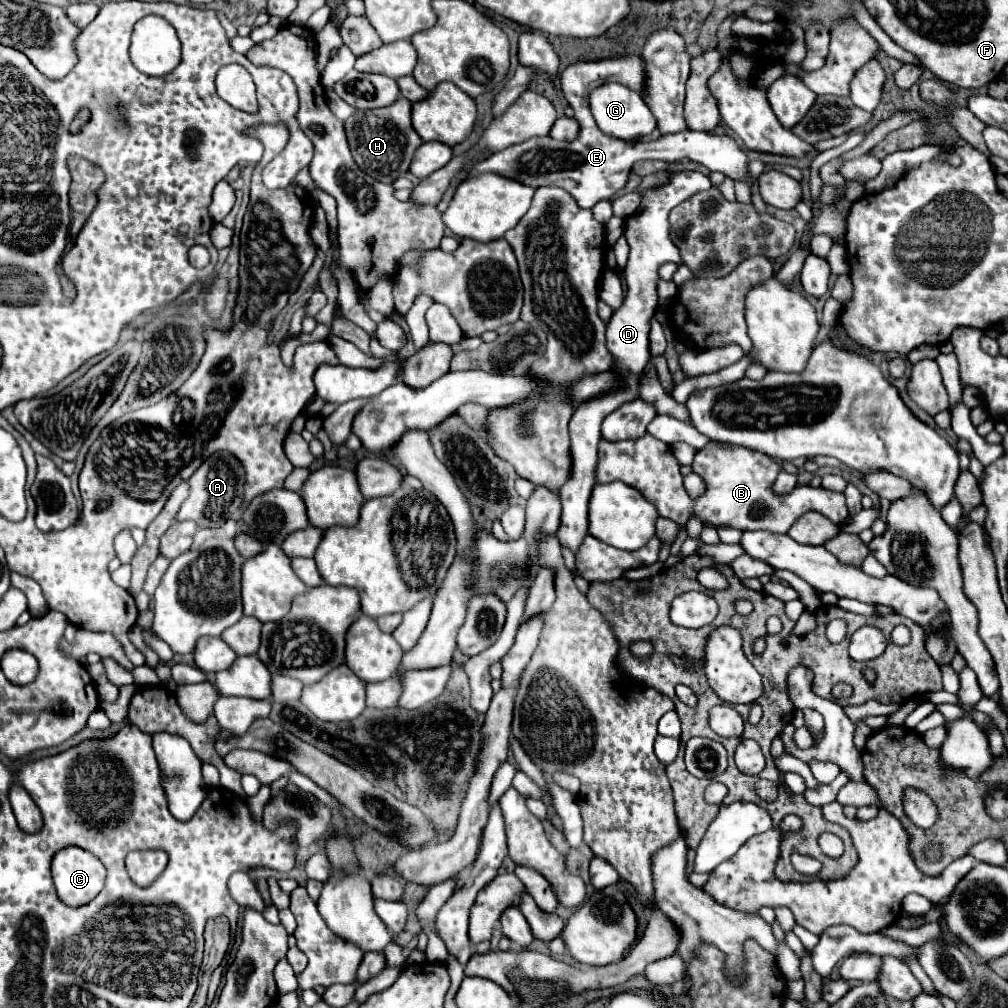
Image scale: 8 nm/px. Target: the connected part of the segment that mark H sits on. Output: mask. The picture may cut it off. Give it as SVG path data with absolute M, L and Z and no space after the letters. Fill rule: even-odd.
M405 98L395 100L391 106L375 108L369 112L355 110L355 114L345 120L345 132L357 166L371 178L385 184L393 184L397 178L407 174L413 152L423 142L411 124L411 102Z

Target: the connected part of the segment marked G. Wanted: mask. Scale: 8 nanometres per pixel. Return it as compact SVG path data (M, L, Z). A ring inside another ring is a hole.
M609 82L609 84L595 88L589 94L589 108L591 108L591 114L593 114L599 130L611 138L639 140L643 136L649 136L657 128L657 120L651 114L651 110L647 108L647 104L643 102L643 98L639 96L639 92L633 92L623 84Z

